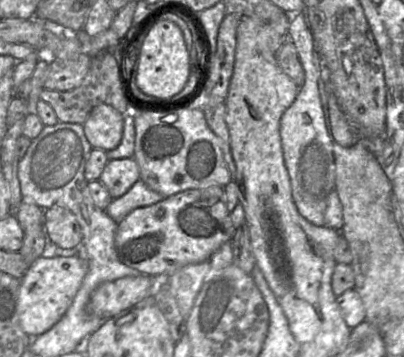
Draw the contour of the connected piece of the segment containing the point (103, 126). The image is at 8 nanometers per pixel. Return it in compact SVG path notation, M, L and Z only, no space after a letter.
M99 104L91 111L83 127L93 149L110 151L121 143L124 115L110 105Z

